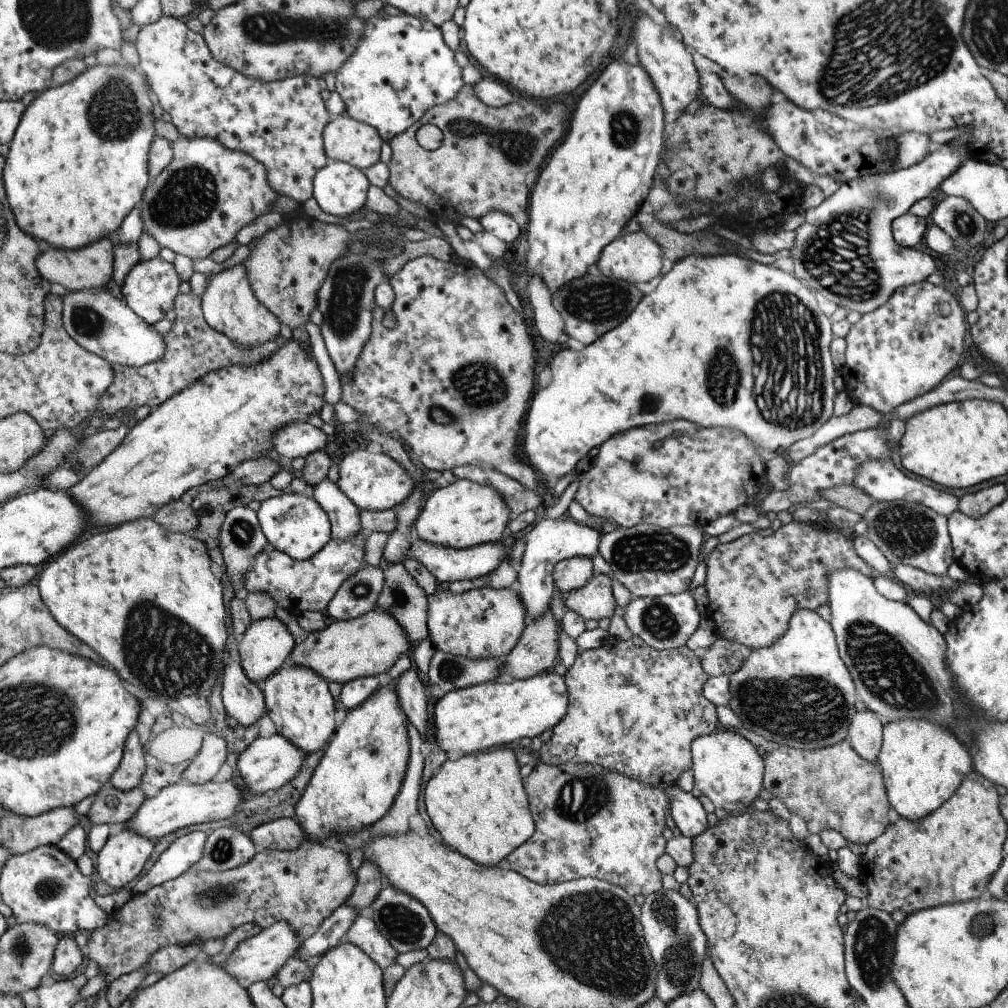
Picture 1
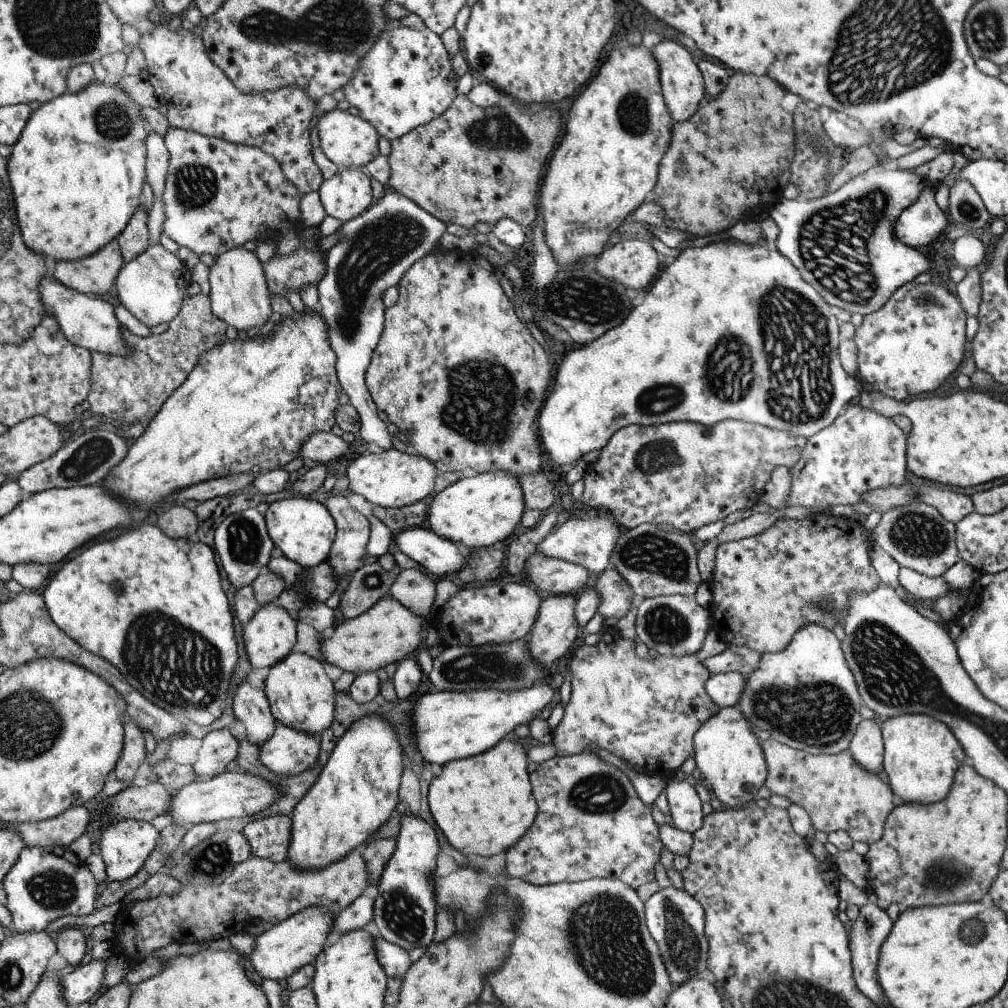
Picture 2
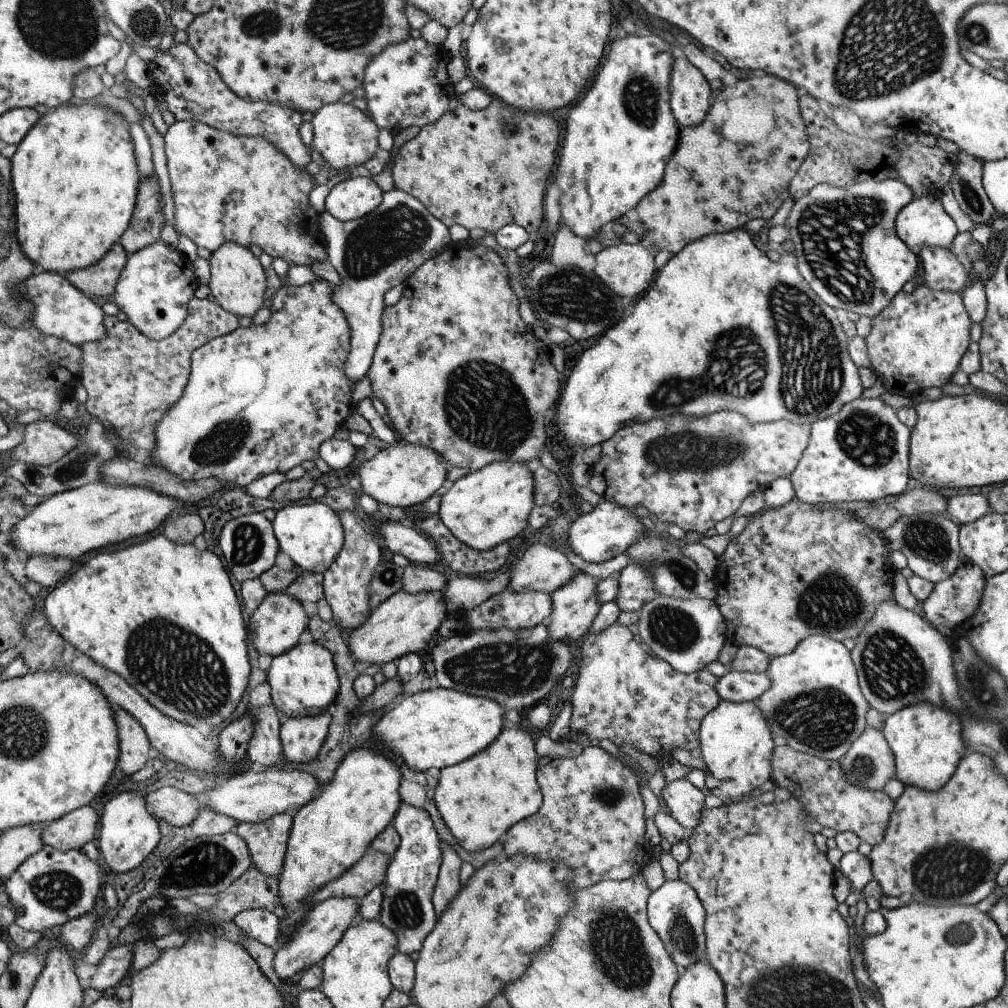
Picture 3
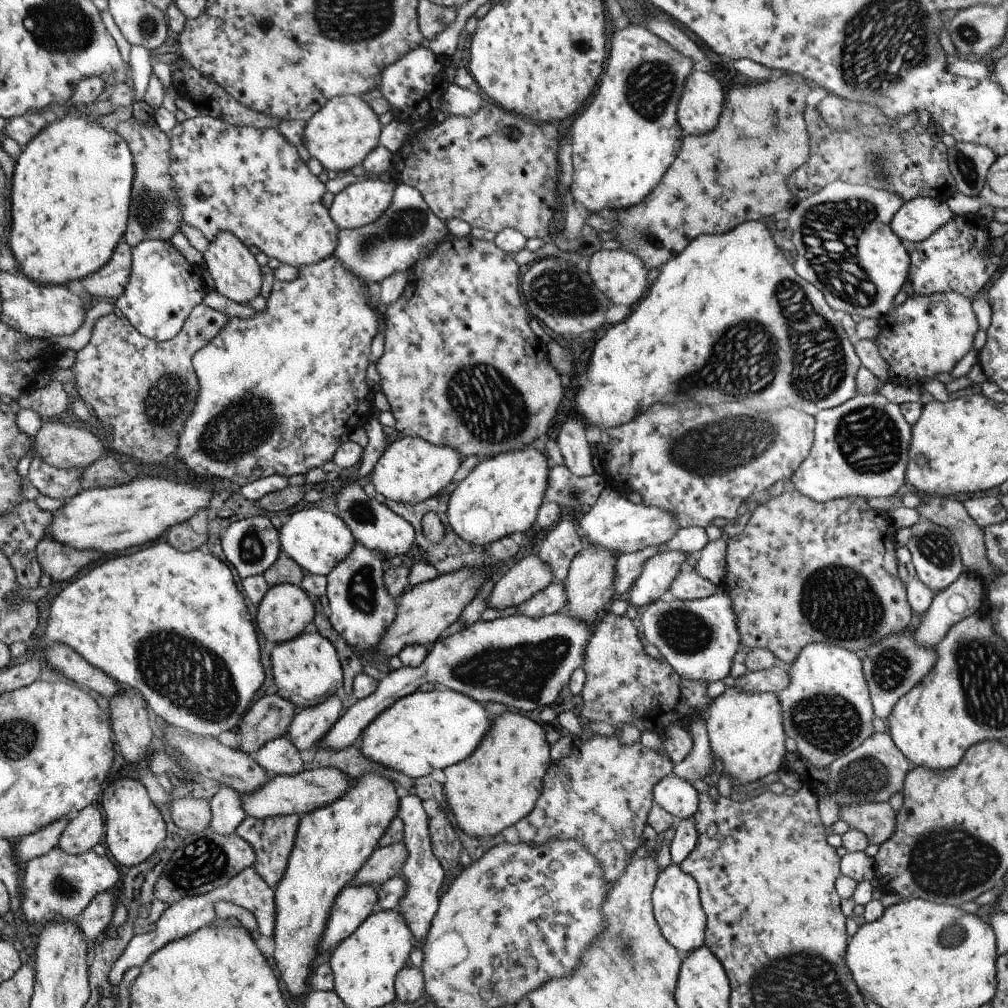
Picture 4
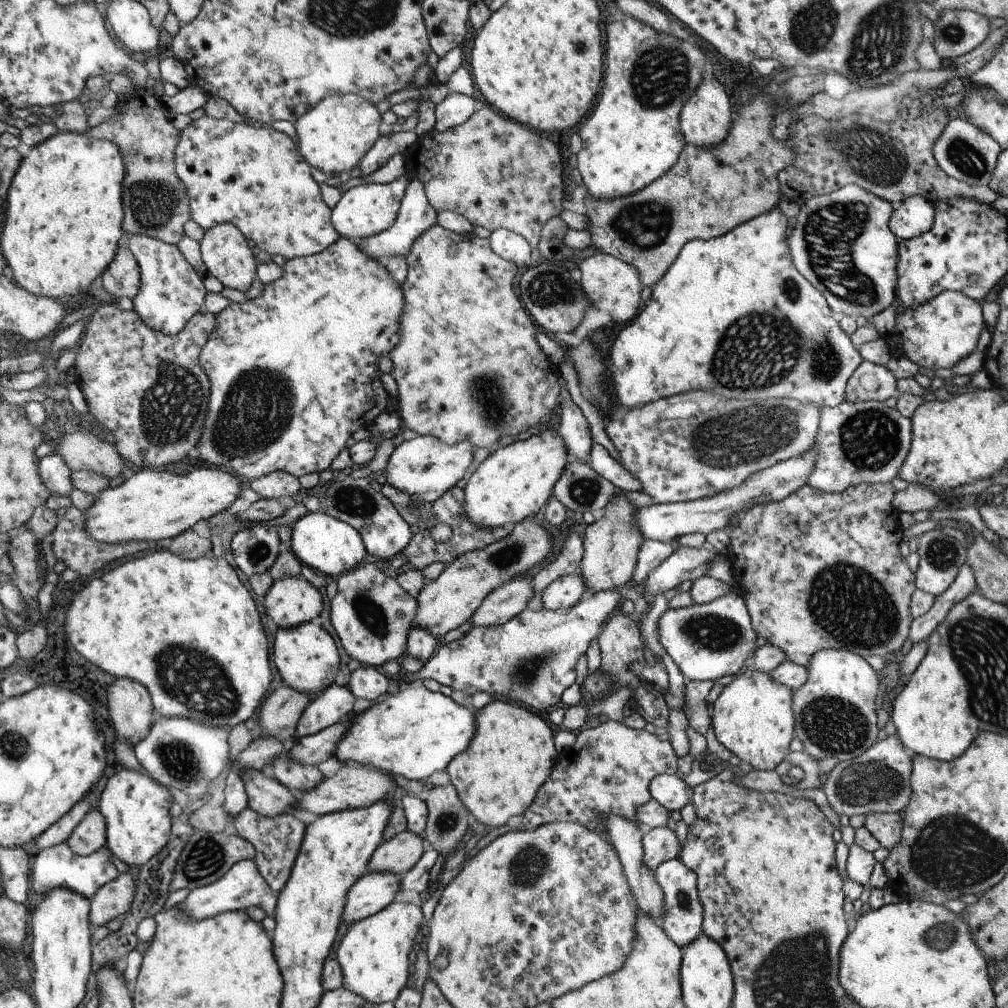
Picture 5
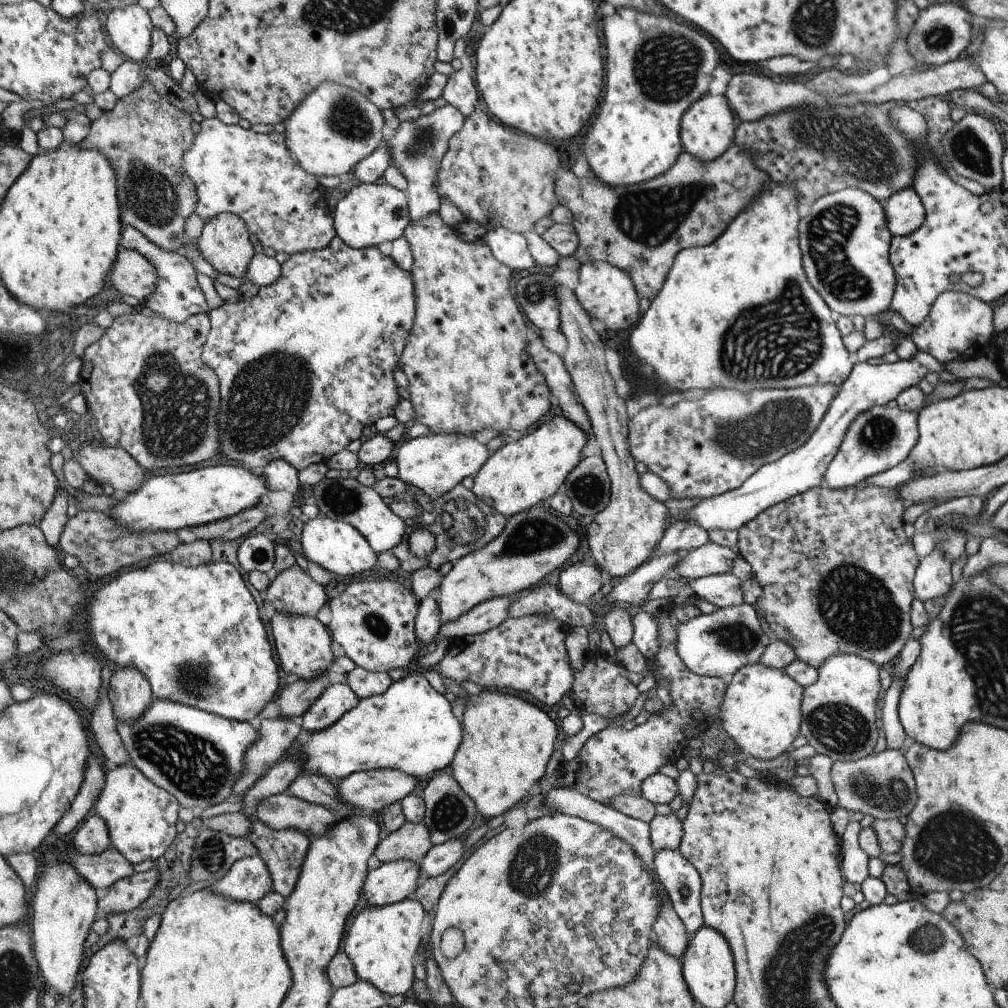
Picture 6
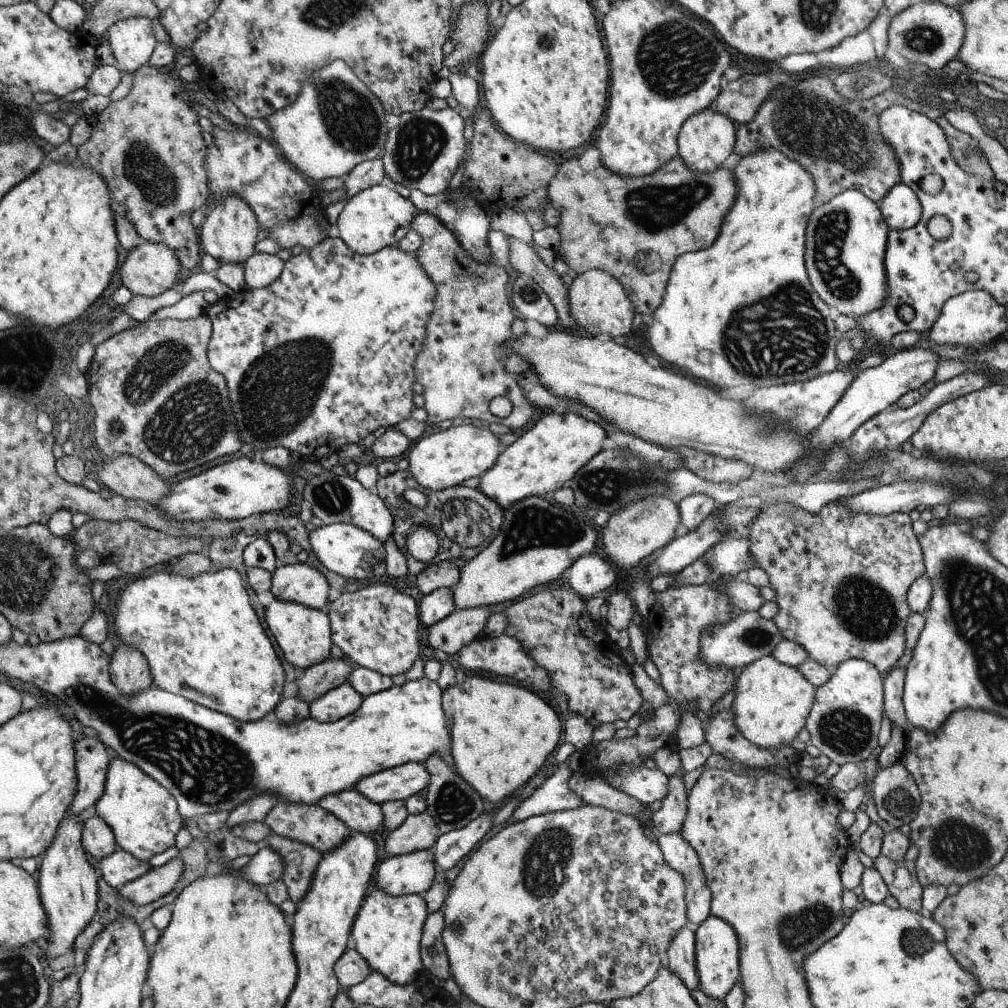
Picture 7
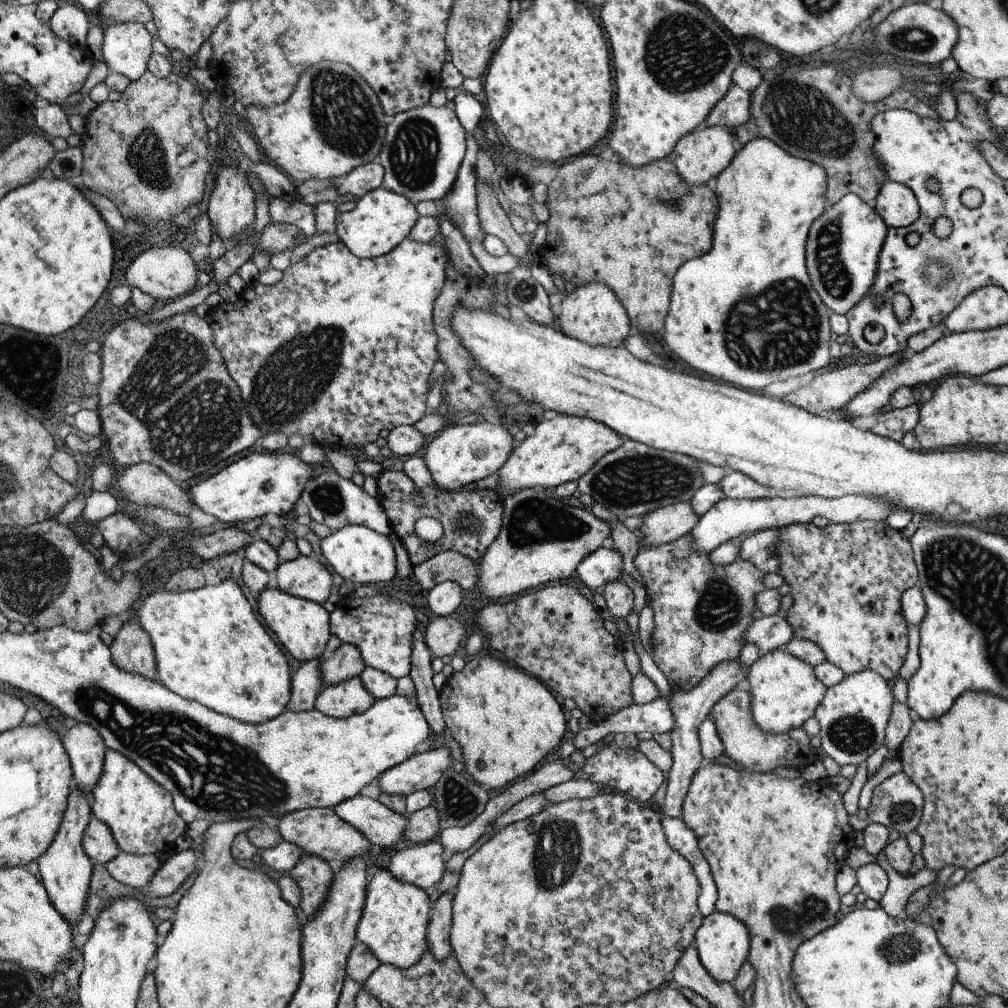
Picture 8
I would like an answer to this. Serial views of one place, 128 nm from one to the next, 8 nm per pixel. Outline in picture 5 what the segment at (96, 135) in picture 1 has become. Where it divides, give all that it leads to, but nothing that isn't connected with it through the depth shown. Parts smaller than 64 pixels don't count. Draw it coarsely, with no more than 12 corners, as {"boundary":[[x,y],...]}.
{"boundary":[[58,132],[9,186],[13,281],[60,300],[122,238],[117,145]]}

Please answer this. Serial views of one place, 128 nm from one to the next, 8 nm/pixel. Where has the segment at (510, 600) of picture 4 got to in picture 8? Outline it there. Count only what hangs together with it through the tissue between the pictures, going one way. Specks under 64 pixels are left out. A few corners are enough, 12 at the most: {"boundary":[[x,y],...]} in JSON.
{"boundary":[[453,615],[431,618],[432,657],[454,655],[466,628]]}

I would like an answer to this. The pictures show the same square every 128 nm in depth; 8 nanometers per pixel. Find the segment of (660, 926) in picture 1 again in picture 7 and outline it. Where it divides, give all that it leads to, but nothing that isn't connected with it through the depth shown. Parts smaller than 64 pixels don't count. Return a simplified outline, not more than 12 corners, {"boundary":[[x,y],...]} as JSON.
{"boundary":[[681,832],[658,834],[665,861],[685,878],[689,925],[711,915],[698,853]]}

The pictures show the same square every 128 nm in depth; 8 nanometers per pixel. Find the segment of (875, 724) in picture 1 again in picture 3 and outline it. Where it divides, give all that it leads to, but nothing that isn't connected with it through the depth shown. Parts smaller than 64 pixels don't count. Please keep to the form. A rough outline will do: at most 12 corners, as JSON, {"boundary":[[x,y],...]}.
{"boundary":[[866,728],[839,759],[858,788],[883,790],[894,754],[881,729]]}

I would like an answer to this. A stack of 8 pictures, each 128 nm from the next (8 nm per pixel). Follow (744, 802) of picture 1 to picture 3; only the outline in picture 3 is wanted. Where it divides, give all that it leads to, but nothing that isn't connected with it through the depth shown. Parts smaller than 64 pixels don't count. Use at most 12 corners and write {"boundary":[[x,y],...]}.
{"boundary":[[721,701],[699,734],[724,796],[770,779],[773,734],[754,701]]}

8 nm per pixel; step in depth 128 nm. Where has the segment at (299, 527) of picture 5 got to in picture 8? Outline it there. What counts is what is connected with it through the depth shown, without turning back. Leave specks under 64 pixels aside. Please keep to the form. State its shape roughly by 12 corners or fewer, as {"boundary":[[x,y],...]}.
{"boundary":[[346,525],[321,539],[328,564],[356,586],[390,582],[387,535]]}

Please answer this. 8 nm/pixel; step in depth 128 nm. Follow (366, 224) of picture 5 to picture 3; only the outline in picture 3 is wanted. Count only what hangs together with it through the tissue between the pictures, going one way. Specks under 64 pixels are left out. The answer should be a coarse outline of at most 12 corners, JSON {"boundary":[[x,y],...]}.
{"boundary":[[341,178],[326,196],[338,221],[376,210],[383,194],[373,178]]}

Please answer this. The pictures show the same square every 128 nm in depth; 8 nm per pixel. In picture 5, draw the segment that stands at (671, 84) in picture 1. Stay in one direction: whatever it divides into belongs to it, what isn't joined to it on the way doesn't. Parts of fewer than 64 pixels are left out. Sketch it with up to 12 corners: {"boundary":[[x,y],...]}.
{"boundary":[[715,78],[685,102],[688,145],[713,147],[730,132],[732,104]]}

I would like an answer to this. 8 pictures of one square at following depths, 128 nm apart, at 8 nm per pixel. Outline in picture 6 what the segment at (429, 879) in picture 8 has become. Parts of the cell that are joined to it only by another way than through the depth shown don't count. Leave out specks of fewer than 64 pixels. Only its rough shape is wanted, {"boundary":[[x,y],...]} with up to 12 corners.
{"boundary":[[398,859],[371,868],[367,906],[407,898],[421,885],[419,863]]}

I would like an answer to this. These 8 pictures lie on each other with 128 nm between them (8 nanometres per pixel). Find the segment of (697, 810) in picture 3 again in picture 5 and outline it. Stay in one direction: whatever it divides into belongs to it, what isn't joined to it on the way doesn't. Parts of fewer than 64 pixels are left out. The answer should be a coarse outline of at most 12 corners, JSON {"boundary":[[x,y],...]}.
{"boundary":[[671,773],[650,781],[652,799],[675,815],[691,795]]}

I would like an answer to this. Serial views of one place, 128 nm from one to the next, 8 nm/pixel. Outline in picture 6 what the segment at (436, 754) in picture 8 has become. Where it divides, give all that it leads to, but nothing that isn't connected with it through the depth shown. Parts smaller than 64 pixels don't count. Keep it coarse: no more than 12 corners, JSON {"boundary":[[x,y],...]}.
{"boundary":[[400,769],[352,773],[339,799],[366,814],[406,798],[420,779]]}

